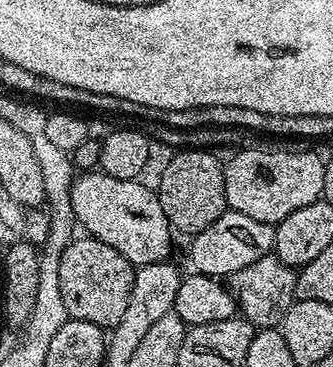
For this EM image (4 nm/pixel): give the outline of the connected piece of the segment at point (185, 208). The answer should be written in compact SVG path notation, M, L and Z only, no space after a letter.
M183 149L167 166L163 169L163 174L159 177L157 184L161 211L165 211L167 221L176 234L187 233L194 235L205 231L219 218L222 213L227 212L227 196L225 195L225 165L215 153L210 153L207 149Z

